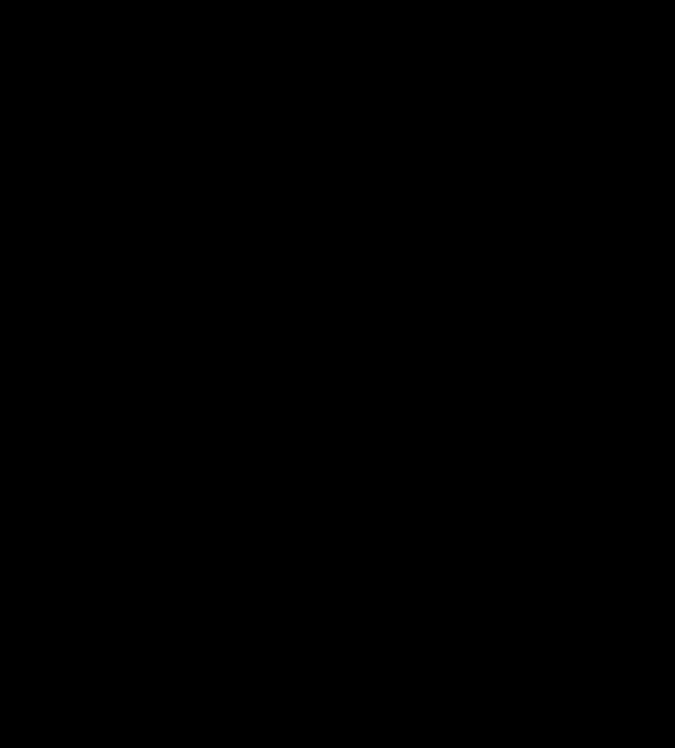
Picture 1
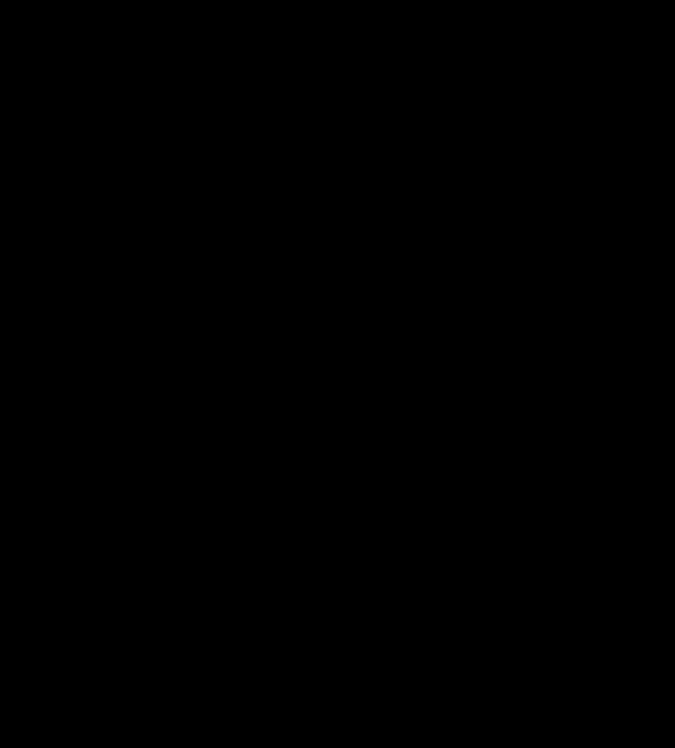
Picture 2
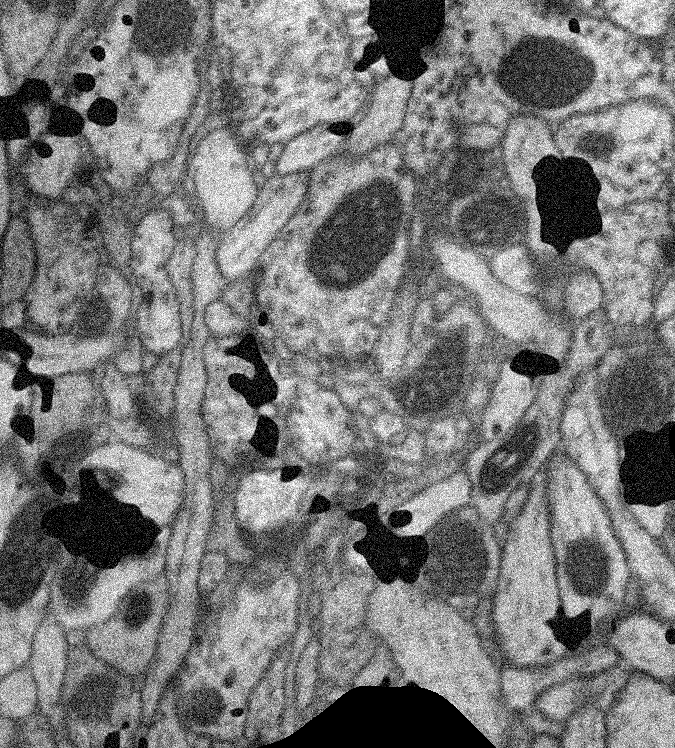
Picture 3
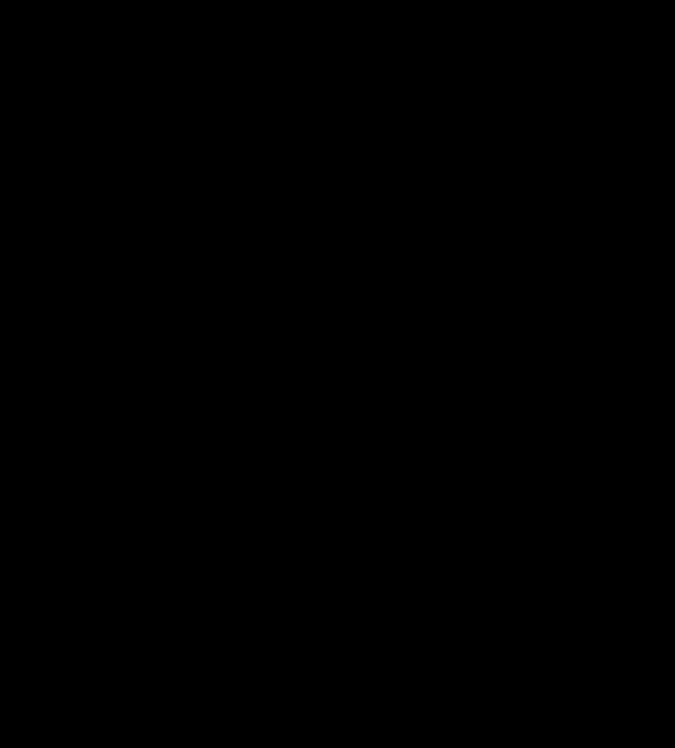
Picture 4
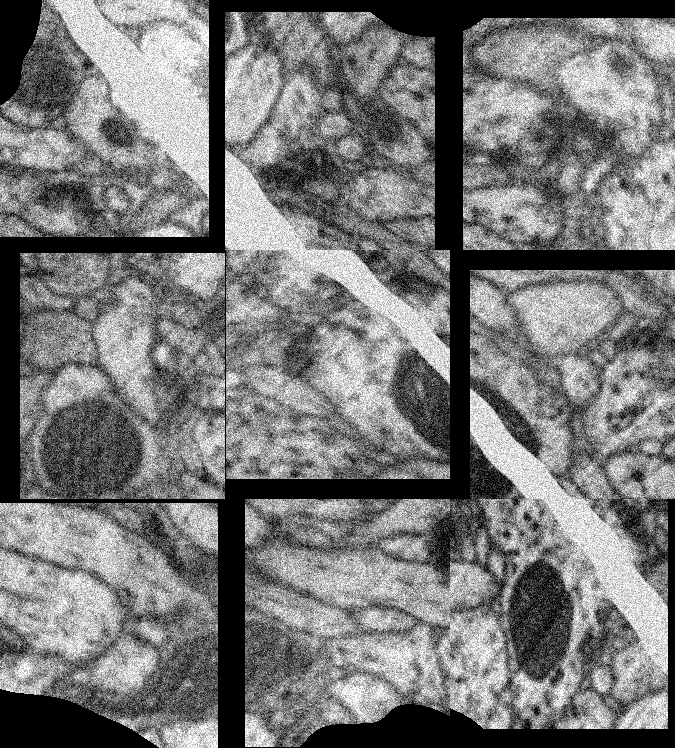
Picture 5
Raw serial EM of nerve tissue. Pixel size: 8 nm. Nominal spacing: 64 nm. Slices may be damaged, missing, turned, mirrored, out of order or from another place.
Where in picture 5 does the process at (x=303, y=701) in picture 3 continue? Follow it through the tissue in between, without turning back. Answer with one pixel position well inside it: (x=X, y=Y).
(x=35, y=291)

